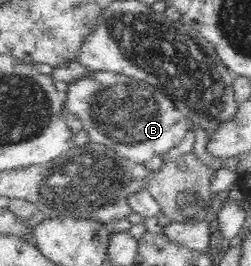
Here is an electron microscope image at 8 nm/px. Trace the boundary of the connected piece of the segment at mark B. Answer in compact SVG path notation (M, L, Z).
M92 71L91 77L67 84L64 107L79 117L83 123L83 129L89 136L89 142L106 145L119 155L136 162L149 161L155 155L162 157L172 155L174 149L177 145L181 145L183 138L189 131L186 117L175 107L170 97L167 97L153 85L137 81L123 74Z

